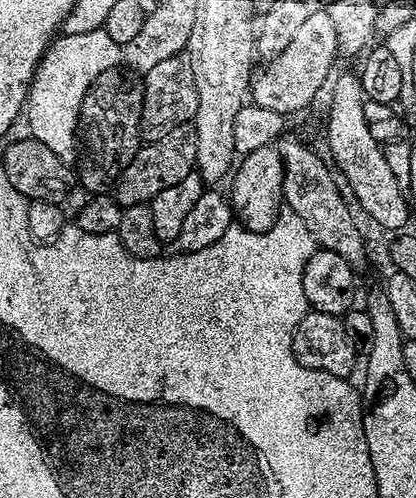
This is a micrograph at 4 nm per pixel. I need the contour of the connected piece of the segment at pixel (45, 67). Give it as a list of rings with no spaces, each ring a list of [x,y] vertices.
[[[104,28],[95,32],[61,34],[50,42],[39,60],[33,79],[29,81],[29,95],[25,98],[24,121],[29,121],[28,133],[43,144],[59,160],[73,164],[79,158],[79,112],[87,88],[103,72],[122,65],[122,47],[107,36]]]

